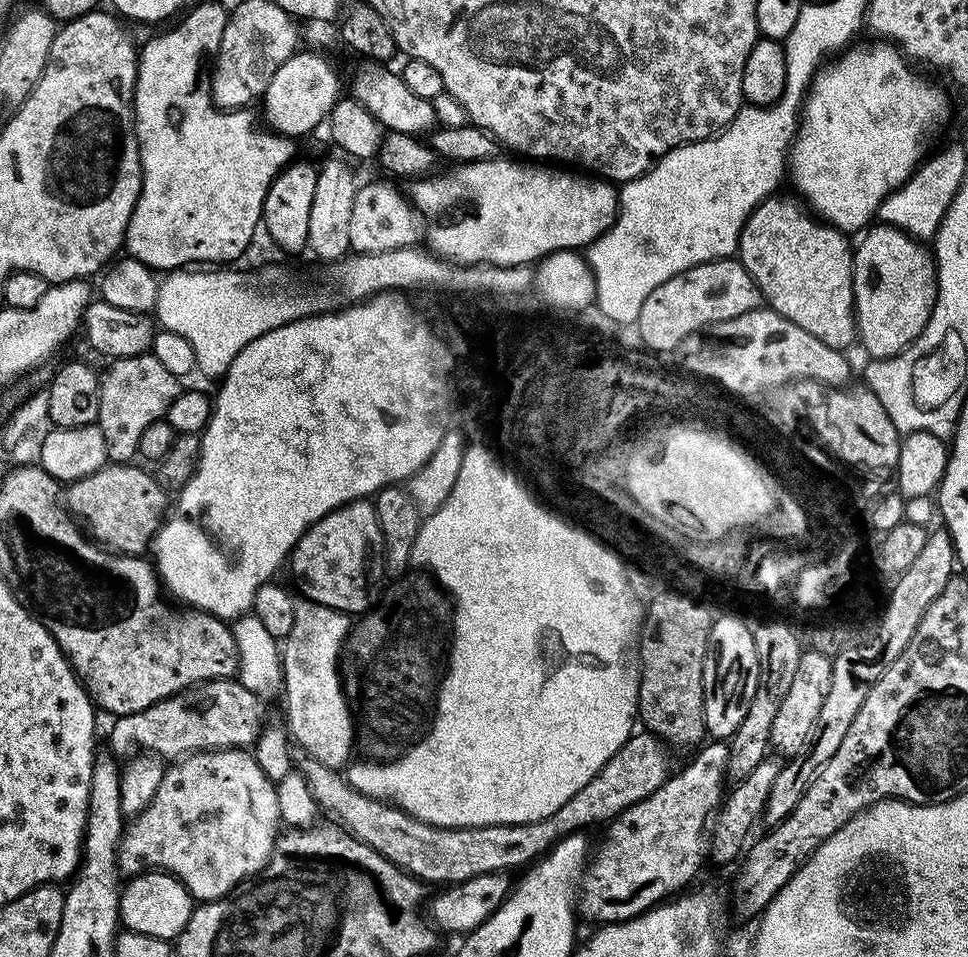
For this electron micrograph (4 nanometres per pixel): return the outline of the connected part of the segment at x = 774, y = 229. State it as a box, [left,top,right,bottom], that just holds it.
[738,195,858,350]

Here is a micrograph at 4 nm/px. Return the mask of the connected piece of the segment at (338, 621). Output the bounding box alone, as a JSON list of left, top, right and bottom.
[282,598,354,770]

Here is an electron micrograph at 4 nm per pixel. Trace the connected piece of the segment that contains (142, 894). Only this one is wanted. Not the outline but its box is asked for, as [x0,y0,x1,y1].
[120,870,194,941]

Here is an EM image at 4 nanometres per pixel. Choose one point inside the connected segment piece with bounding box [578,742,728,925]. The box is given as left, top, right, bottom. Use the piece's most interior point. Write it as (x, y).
(655, 848)

